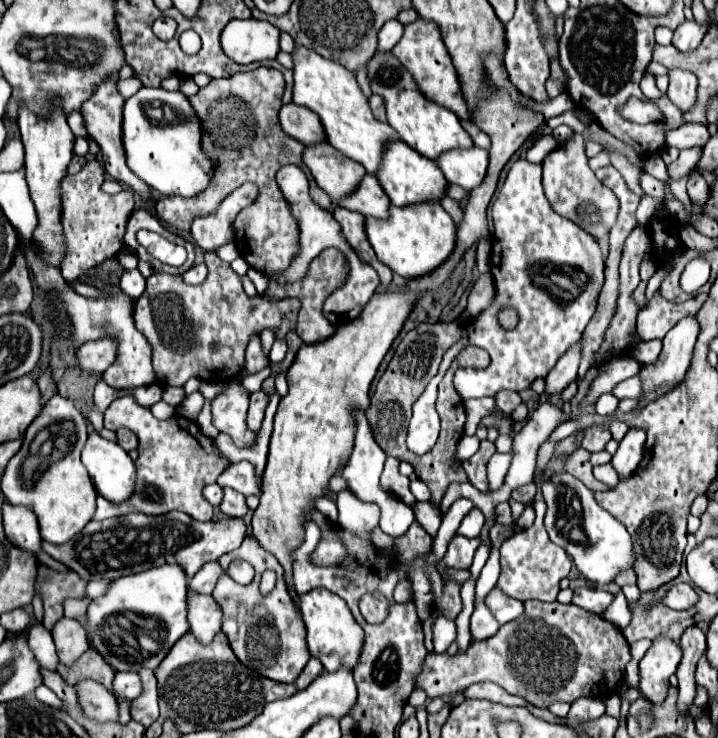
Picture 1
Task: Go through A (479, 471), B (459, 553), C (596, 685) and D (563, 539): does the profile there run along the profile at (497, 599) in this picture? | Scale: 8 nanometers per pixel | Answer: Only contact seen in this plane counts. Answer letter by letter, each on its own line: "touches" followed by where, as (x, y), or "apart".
A: apart
B: apart
C: touches (519, 616)
D: apart

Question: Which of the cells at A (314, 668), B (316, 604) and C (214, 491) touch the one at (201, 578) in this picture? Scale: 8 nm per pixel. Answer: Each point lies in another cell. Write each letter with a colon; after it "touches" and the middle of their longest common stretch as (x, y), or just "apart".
A: apart
B: apart
C: apart

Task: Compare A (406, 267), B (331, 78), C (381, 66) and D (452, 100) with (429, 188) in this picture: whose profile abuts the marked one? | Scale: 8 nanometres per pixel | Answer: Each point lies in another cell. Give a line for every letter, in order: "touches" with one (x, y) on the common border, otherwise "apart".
A: touches (414, 203)
B: touches (381, 153)
C: touches (415, 150)
D: apart

